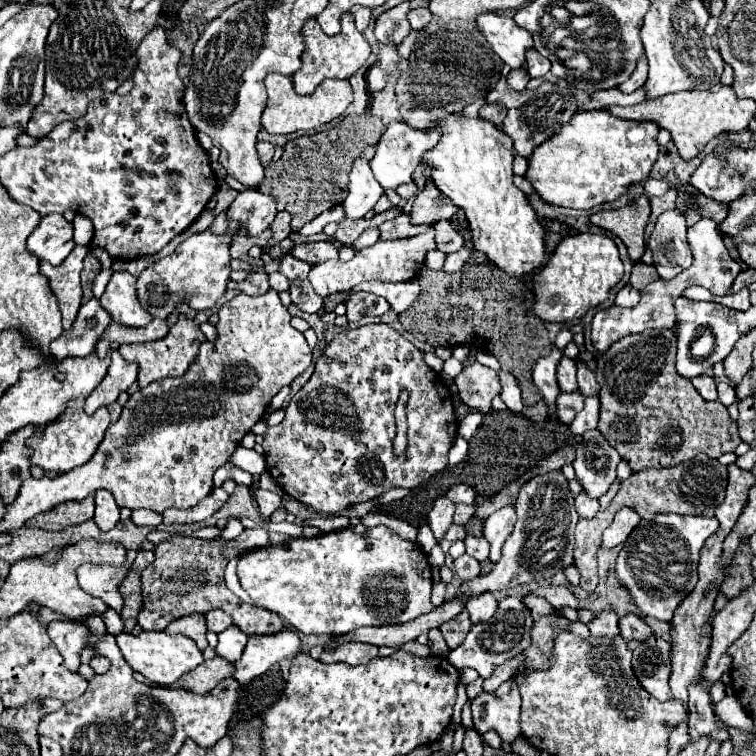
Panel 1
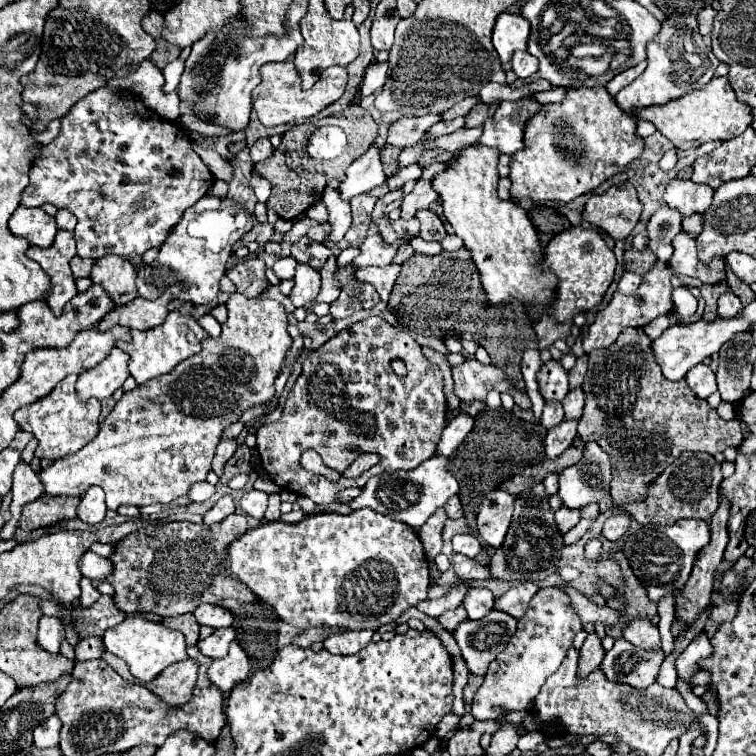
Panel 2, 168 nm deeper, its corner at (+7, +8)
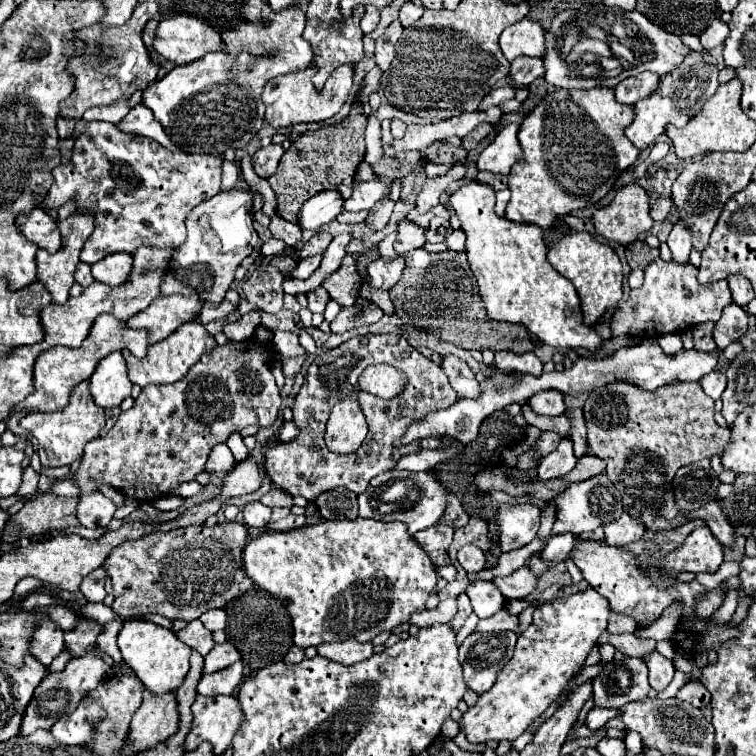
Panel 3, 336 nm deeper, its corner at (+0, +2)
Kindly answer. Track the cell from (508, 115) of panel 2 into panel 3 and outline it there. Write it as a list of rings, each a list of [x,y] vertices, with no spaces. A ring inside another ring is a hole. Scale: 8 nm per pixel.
[[[509,123],[501,129],[501,133],[495,137],[491,145],[483,149],[477,161],[479,171],[491,171],[499,175],[509,175],[511,165],[519,159],[519,141],[517,141],[517,123]]]

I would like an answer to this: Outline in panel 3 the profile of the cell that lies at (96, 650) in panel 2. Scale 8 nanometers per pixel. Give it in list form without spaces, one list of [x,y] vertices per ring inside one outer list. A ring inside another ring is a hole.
[[[225,521],[215,527],[191,525],[169,533],[151,533],[137,541],[123,543],[107,559],[107,573],[113,583],[113,605],[117,619],[103,625],[97,637],[97,649],[115,663],[123,663],[117,645],[117,633],[125,619],[157,613],[163,617],[193,621],[205,611],[225,607],[231,599],[245,593],[253,581],[243,567],[243,549],[247,545],[247,527]]]

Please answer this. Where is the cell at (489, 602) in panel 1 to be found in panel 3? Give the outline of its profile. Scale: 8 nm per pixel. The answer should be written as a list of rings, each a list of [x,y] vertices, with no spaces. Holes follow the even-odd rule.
[[[477,579],[475,583],[471,583],[467,587],[467,597],[471,599],[471,605],[473,605],[473,611],[477,613],[477,617],[485,619],[485,617],[491,617],[493,613],[501,611],[503,605],[505,605],[505,597],[499,593],[499,589],[495,587],[493,581],[483,581],[483,579]]]

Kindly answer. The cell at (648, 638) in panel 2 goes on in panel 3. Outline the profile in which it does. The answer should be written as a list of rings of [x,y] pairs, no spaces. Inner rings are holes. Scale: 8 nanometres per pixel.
[[[653,651],[647,657],[647,667],[649,667],[649,685],[655,691],[663,691],[671,683],[673,675],[675,675],[673,661],[669,661],[663,655],[659,655],[659,651]]]

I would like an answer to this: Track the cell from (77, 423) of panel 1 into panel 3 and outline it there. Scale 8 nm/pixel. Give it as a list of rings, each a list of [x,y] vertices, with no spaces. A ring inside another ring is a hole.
[[[81,381],[73,393],[71,393],[71,403],[63,409],[57,409],[53,413],[29,413],[25,415],[19,425],[27,429],[39,443],[39,457],[41,457],[41,467],[63,467],[71,465],[83,455],[83,447],[99,437],[99,433],[105,427],[105,411],[103,407],[95,405],[91,393],[89,393],[89,381]]]

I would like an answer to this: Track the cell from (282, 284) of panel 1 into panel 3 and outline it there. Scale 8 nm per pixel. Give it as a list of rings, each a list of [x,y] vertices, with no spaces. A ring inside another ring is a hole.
[[[315,255],[315,257],[301,259],[301,261],[297,263],[295,271],[293,271],[293,277],[295,277],[295,279],[307,279],[307,277],[309,277],[317,267],[319,267],[321,259],[323,259],[323,255]]]

